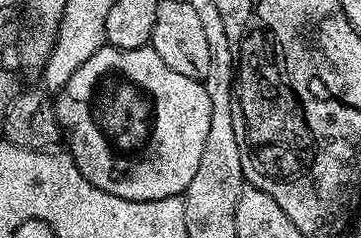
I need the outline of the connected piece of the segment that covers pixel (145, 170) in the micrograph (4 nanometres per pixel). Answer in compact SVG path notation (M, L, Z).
M103 45L96 53L92 53L92 57L88 57L88 61L84 61L84 65L80 65L80 69L76 69L72 73L72 77L68 77L61 87L62 92L59 93L58 99L56 95L52 103L54 117L62 129L65 142L70 142L68 154L73 159L75 167L80 169L80 173L89 183L96 185L96 189L132 201L152 201L173 195L181 196L185 192L192 177L196 177L196 168L200 166L200 153L204 153L204 141L208 141L208 125L212 117L212 105L208 101L205 82L192 77L184 77L173 69L168 69L168 65L164 65L164 61L160 61L160 53L156 53L154 48L149 45L140 49L120 49Z

